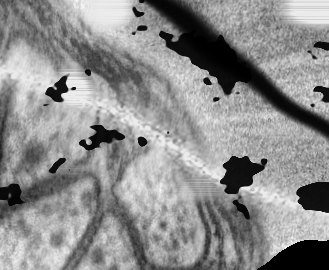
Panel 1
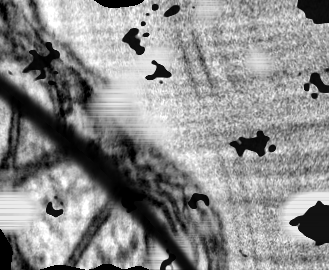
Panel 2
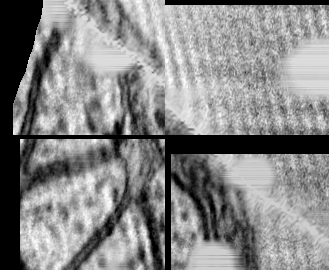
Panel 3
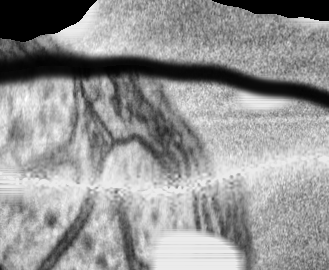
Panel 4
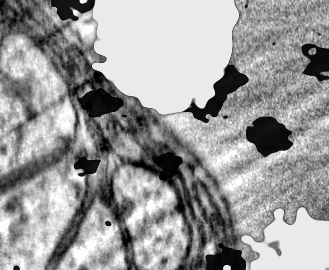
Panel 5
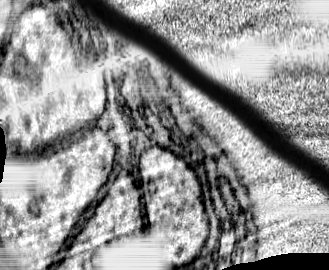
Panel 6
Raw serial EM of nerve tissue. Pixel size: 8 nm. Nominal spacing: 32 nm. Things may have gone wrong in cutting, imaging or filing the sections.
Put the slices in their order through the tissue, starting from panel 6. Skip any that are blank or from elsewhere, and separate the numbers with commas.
6, 5, 2, 3, 4, 1

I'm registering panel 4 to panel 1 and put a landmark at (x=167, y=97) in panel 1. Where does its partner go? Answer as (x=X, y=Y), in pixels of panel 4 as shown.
(x=160, y=101)

